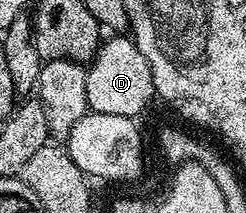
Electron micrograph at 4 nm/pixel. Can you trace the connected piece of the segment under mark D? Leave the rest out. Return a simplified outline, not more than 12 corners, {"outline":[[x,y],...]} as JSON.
{"outline":[[107,38],[86,68],[88,108],[138,118],[156,96],[134,38]]}

